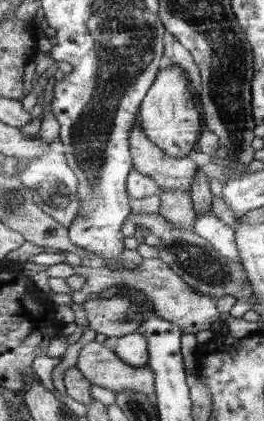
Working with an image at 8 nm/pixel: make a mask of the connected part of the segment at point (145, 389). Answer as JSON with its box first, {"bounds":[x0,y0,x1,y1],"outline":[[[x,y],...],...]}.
{"bounds":[76,340,155,395],"outline":[[[95,340],[80,349],[76,367],[91,383],[102,386],[102,388],[108,388],[108,390],[115,393],[124,389],[130,389],[145,395],[155,392],[155,374],[148,365],[135,367],[124,362],[111,346],[106,346]]]}

